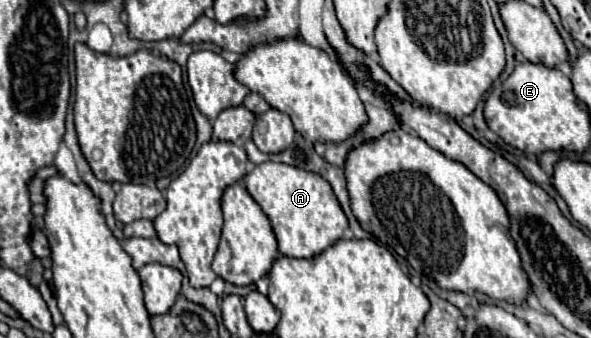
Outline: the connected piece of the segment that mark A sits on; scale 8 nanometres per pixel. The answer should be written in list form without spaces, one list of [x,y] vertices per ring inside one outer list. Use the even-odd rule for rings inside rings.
[[[263,162],[243,178],[243,184],[271,220],[279,252],[283,256],[315,258],[329,246],[335,246],[349,226],[347,216],[329,182],[313,172],[297,170],[287,164]]]

